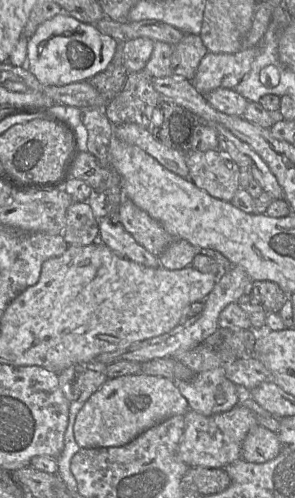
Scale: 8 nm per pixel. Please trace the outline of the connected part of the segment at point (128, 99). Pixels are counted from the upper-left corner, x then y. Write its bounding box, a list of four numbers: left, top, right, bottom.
[104,70,164,128]

